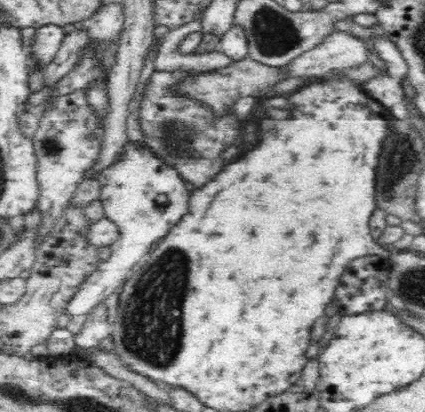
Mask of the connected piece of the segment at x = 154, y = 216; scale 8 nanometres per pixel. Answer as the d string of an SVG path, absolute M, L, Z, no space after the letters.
M130 142L125 149L125 153L123 153L123 157L115 165L111 165L109 169L97 173L96 177L101 186L99 200L105 210L105 217L116 223L120 230L120 237L116 243L110 246L111 254L109 258L100 263L98 271L95 271L95 274L92 274L82 286L79 286L75 295L65 304L62 311L65 312L65 315L71 315L71 317L86 316L89 312L97 310L98 305L104 299L116 292L117 287L122 286L127 281L136 265L139 265L146 258L151 246L165 238L165 235L189 210L189 197L191 195L186 190L180 174L159 161L144 144L139 146Z

